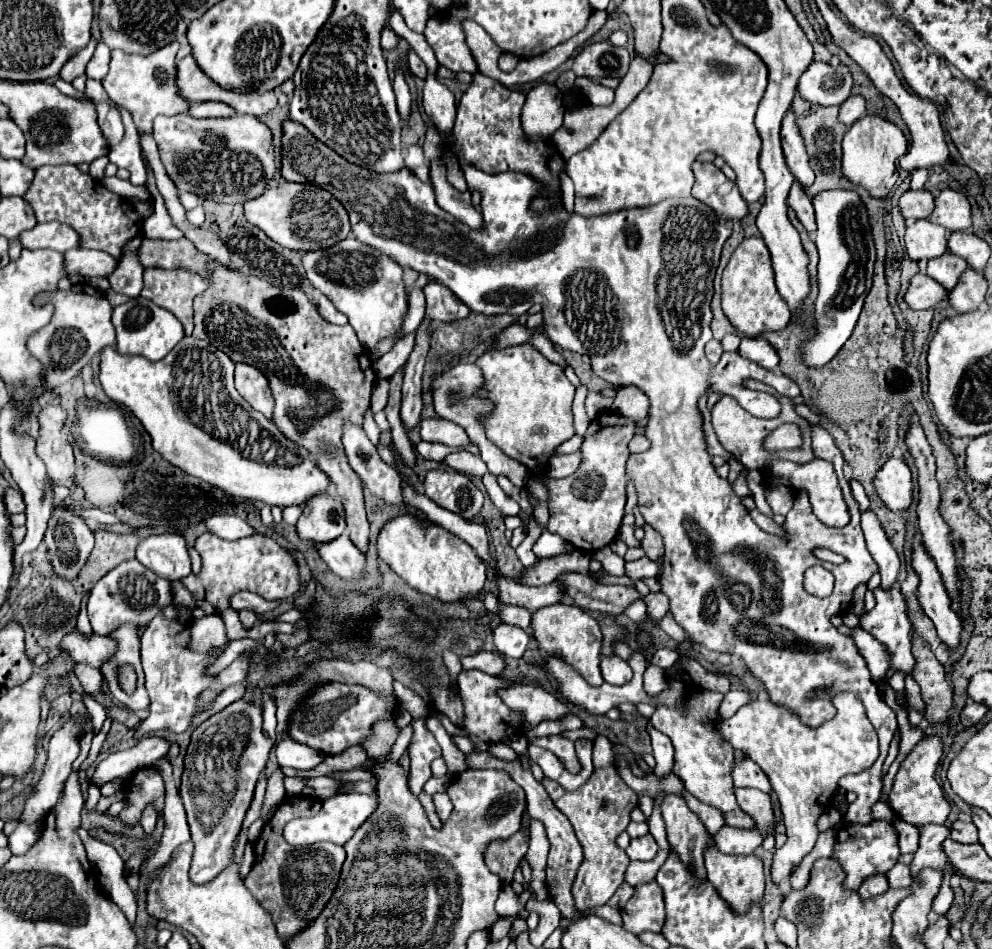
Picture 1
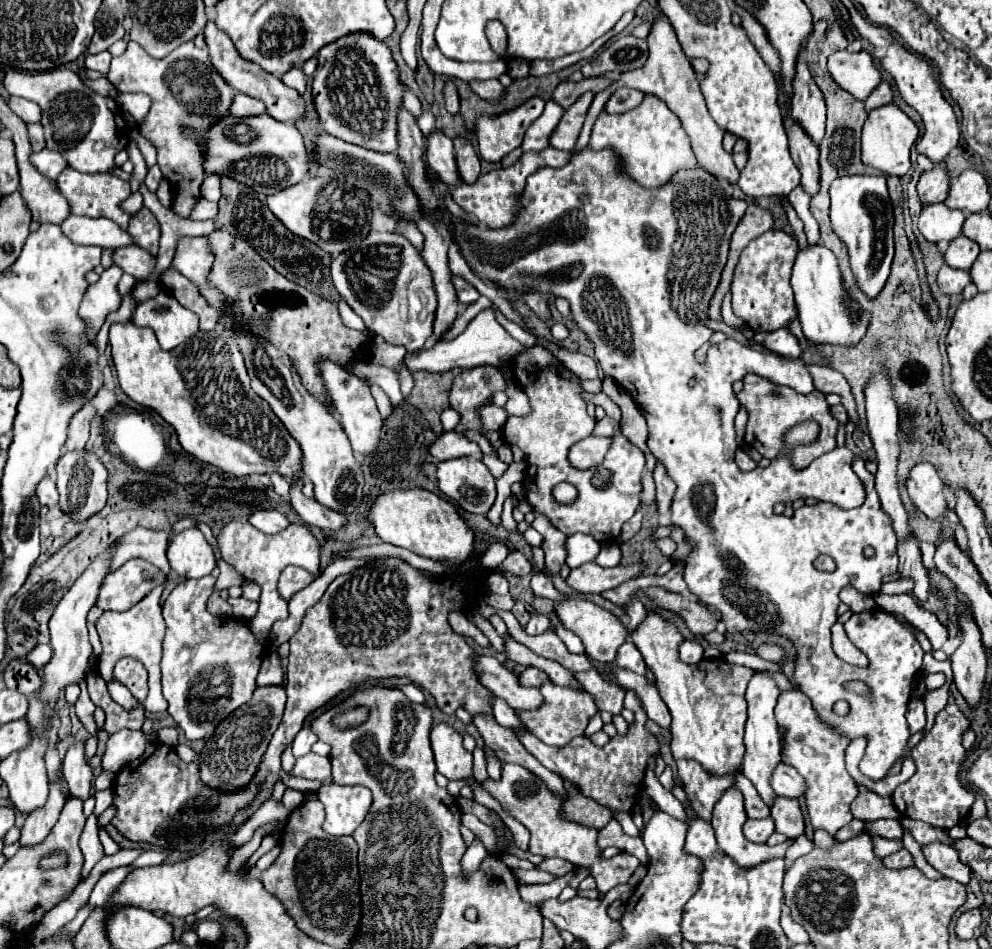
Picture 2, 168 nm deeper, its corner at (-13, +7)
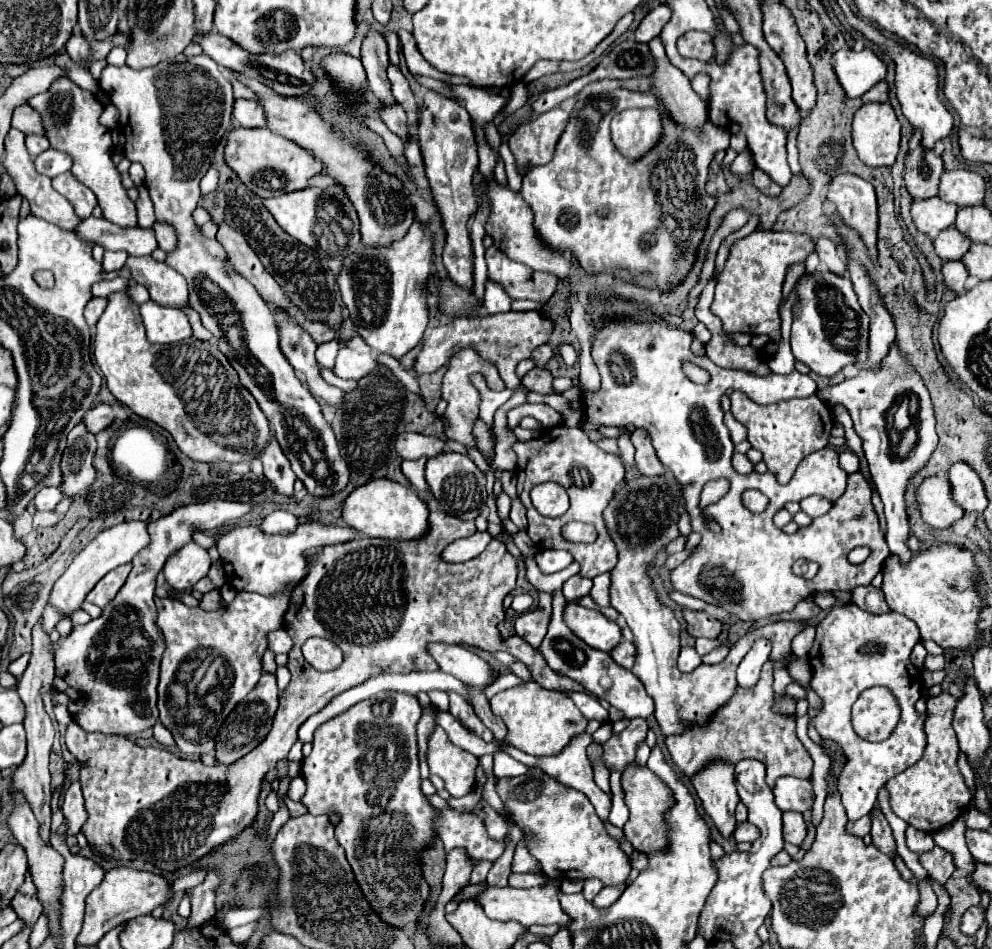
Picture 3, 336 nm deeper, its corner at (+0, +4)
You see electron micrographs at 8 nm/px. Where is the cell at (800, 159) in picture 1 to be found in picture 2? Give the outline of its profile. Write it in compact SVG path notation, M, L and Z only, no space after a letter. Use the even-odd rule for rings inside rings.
M799 57L797 63L793 89L795 95L791 101L791 115L797 121L797 125L801 123L801 129L805 129L805 133L809 133L809 137L813 137L813 143L819 147L821 137L825 135L825 101L803 57Z

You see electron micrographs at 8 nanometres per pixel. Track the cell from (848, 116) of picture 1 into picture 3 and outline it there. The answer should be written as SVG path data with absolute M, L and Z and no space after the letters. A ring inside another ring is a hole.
M884 80L878 82L862 96L862 102L888 102L888 84Z

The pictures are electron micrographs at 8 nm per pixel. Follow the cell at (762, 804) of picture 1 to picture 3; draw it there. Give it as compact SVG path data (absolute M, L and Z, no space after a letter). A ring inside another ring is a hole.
M798 812L784 814L784 840L790 844L800 846L806 838L806 822Z

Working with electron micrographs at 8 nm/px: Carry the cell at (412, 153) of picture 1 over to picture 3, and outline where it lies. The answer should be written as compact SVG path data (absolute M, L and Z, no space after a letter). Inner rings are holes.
M388 64L388 80L392 84L392 94L396 98L396 102L406 110L406 112L412 112L412 110L418 110L416 106L416 100L412 96L412 90L408 86L408 80L402 76L402 72L394 66L394 64Z

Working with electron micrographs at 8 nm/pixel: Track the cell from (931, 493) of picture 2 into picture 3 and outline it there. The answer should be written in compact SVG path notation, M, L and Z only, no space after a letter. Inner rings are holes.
M942 476L926 478L924 484L918 488L918 502L924 522L934 528L950 528L956 520L964 516L964 510L952 500L950 480Z

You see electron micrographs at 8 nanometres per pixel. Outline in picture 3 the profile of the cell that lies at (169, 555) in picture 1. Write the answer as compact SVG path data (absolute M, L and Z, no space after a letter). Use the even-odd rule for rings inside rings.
M190 542L168 560L168 564L164 566L164 576L174 590L188 590L208 574L210 564L212 560L208 552L196 542Z

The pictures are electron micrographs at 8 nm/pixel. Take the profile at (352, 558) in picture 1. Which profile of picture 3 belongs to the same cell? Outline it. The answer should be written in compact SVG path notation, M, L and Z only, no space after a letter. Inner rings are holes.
M270 436L268 444L264 446L264 452L260 452L260 460L264 466L264 474L272 482L276 492L280 492L284 496L292 496L294 494L292 486L294 486L296 474L292 472L290 462L284 456L280 444L276 444L276 436Z

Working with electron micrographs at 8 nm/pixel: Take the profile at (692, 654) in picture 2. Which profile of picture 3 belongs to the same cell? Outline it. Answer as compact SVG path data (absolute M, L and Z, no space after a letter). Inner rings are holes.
M682 648L680 656L678 656L678 668L682 672L692 672L696 666L700 666L702 658L698 656L698 652L694 648Z

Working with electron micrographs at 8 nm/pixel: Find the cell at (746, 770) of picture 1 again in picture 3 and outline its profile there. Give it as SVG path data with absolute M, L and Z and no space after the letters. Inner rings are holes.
M780 778L776 782L774 792L774 800L776 806L782 812L810 812L812 804L814 804L814 792L812 792L812 784L808 780L800 780L800 778Z

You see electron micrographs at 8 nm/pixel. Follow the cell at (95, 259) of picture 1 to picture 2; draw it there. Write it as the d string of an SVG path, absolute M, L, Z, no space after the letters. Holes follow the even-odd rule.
M125 245L121 249L113 249L113 263L123 269L123 273L133 275L135 279L147 279L155 269L155 257L137 245Z

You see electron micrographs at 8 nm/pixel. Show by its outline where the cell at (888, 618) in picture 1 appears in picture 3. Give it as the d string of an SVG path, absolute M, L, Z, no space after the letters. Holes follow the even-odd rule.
M892 344L888 356L884 356L884 364L878 370L860 370L856 378L848 378L836 386L828 386L818 392L820 400L832 400L830 404L842 404L848 408L854 430L864 442L864 454L868 458L870 474L874 486L882 498L884 514L886 514L886 544L890 552L898 554L902 562L912 558L912 552L906 546L908 540L908 516L906 516L906 488L910 478L920 472L932 452L936 450L936 418L928 388L924 380L916 372L916 368L908 362L908 358L900 352L898 344Z

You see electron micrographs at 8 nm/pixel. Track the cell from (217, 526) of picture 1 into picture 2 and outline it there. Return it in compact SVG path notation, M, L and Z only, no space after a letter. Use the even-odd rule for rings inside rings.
M255 511L249 517L249 523L253 523L257 529L261 529L263 533L279 533L281 529L285 529L289 525L287 517L281 515L279 511Z

